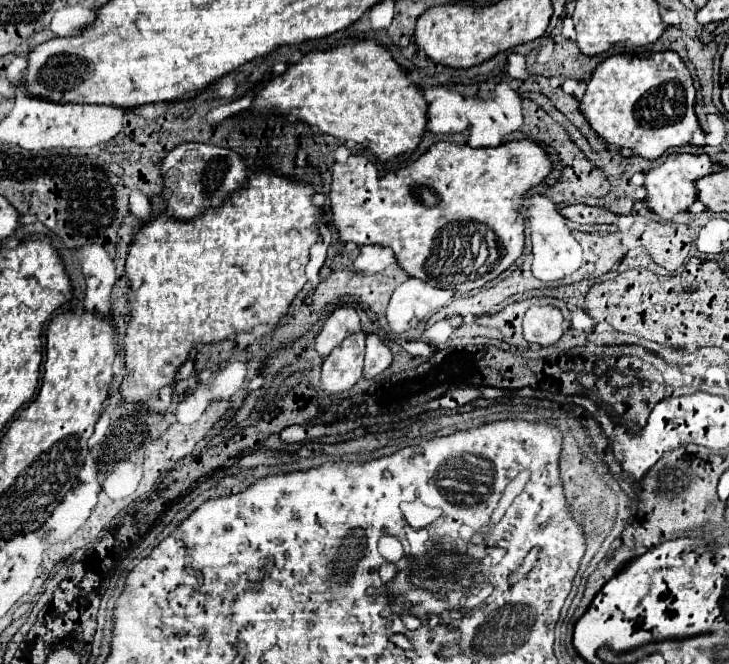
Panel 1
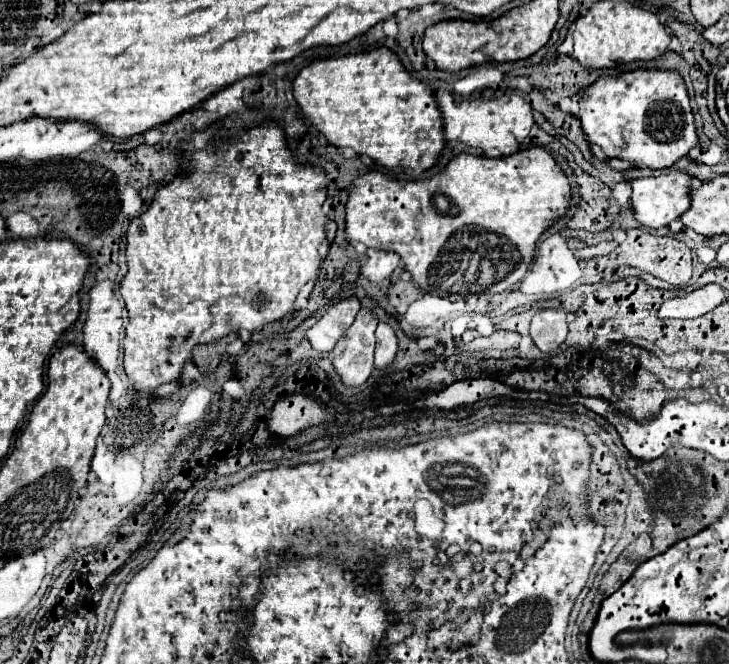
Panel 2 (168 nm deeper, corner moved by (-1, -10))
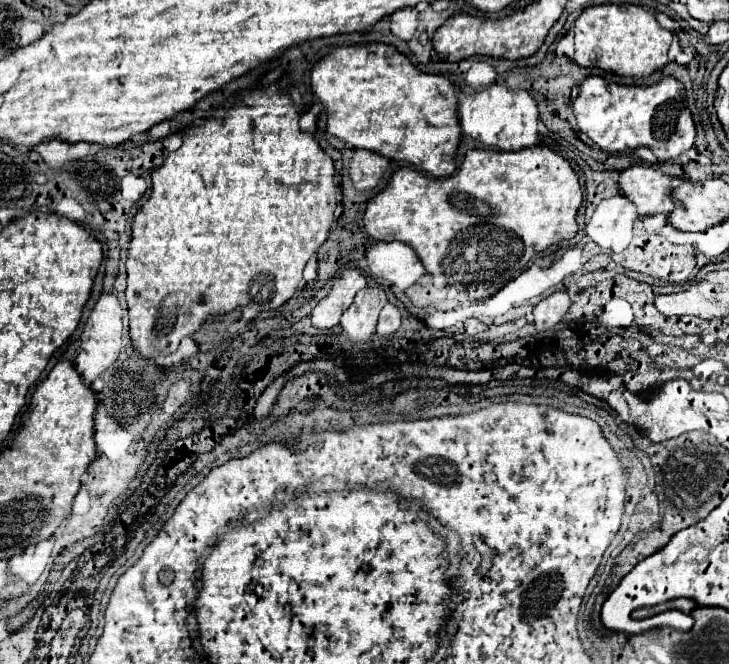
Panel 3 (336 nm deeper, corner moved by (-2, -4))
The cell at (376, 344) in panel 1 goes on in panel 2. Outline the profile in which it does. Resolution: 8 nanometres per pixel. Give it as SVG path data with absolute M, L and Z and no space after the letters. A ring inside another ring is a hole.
M378 323L376 329L376 357L374 357L374 367L386 367L394 361L398 349L398 339L396 331L388 323Z

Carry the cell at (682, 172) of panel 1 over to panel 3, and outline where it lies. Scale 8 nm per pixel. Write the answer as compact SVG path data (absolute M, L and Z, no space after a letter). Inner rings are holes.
M635 165L619 173L619 187L623 195L637 207L641 217L665 213L669 215L675 209L671 191L673 177L663 175L659 169Z

